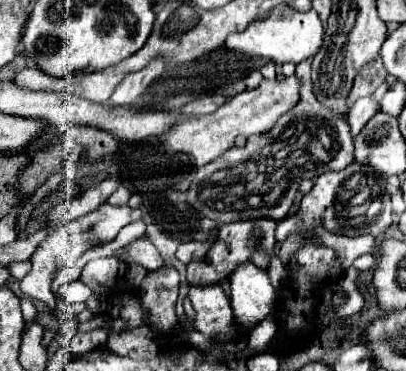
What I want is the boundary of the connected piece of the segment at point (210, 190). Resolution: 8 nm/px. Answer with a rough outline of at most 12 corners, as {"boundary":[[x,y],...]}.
{"boundary":[[300,102],[240,164],[194,172],[172,202],[220,224],[282,220],[304,178],[354,162],[344,118]]}

